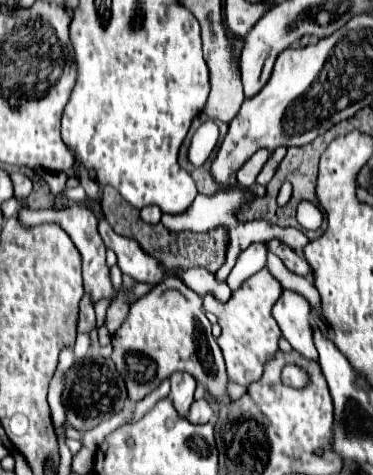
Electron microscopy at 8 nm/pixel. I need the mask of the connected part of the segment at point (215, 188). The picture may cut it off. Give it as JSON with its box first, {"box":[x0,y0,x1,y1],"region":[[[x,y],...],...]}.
{"box":[178,116,225,196],"region":[[[198,116],[193,120],[189,132],[179,149],[178,162],[183,169],[191,174],[196,183],[198,193],[203,194],[203,196],[212,196],[220,190],[225,190],[225,186],[219,186],[211,176],[210,169],[214,157],[210,157],[205,164],[200,167],[193,166],[187,158],[187,152],[191,143],[192,135],[201,123],[201,116]]]}

